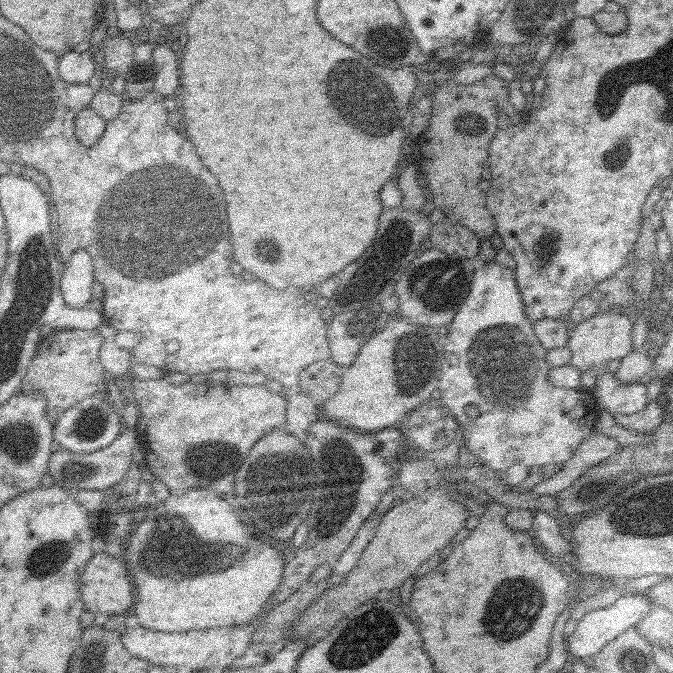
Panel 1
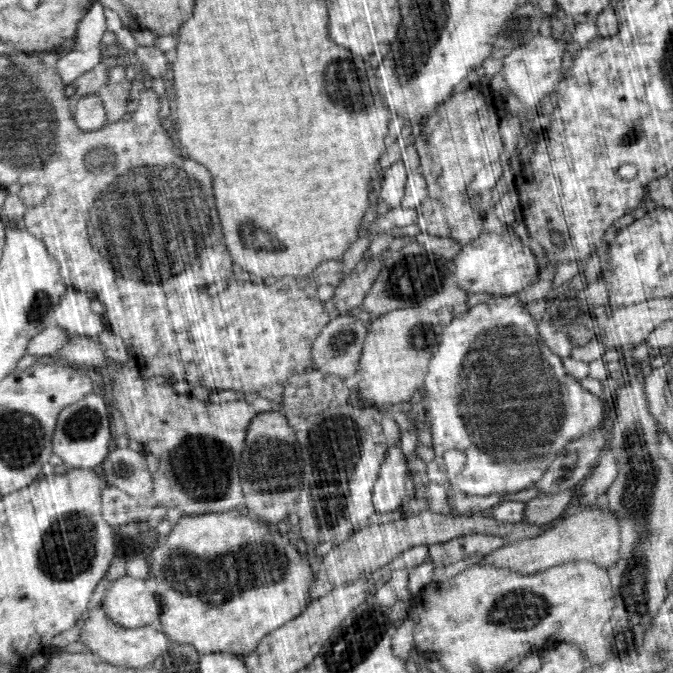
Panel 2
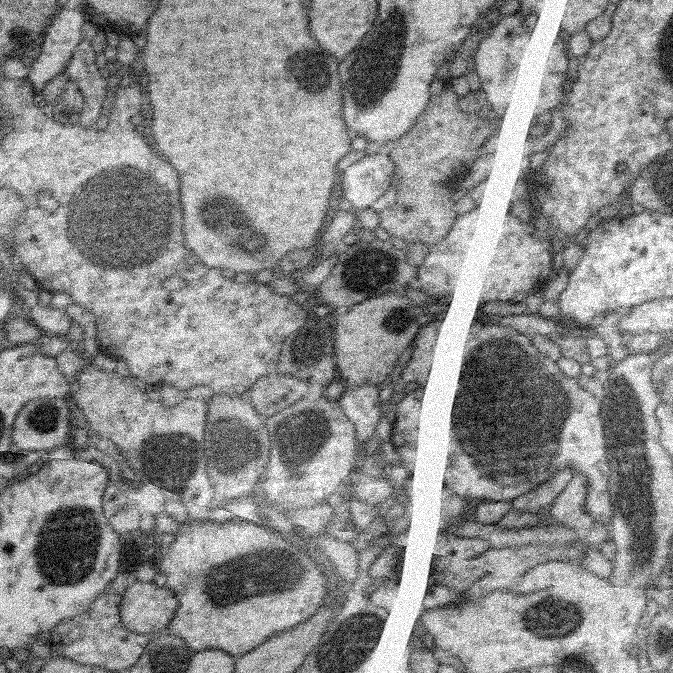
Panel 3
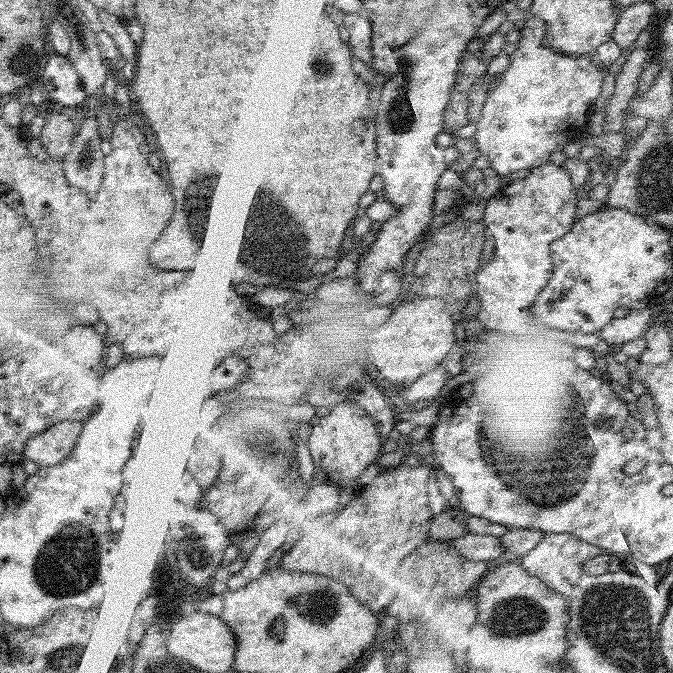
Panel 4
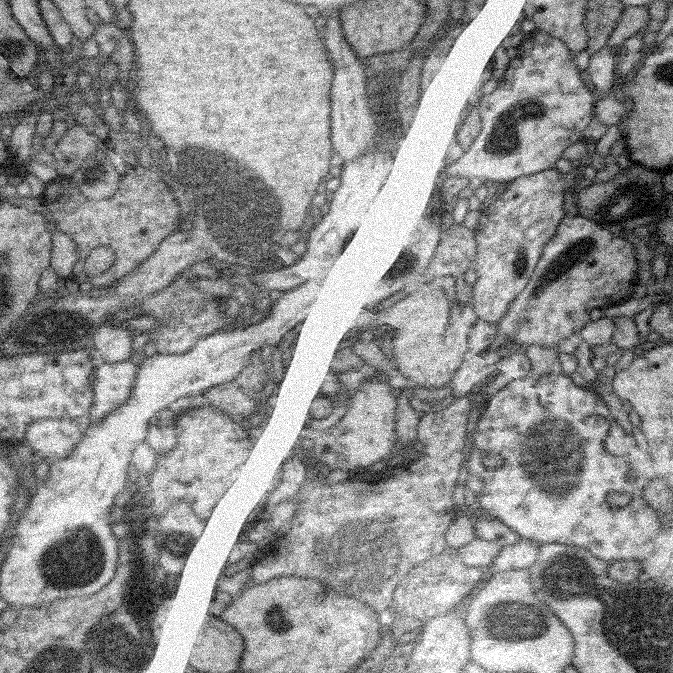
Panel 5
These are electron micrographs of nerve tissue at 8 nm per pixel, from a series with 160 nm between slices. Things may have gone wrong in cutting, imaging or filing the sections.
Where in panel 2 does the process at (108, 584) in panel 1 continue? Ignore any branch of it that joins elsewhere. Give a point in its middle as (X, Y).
(225, 583)

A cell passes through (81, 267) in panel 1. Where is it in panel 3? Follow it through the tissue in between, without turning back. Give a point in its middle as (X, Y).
(54, 321)

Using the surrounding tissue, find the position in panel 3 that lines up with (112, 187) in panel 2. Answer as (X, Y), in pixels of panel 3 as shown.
(88, 182)

